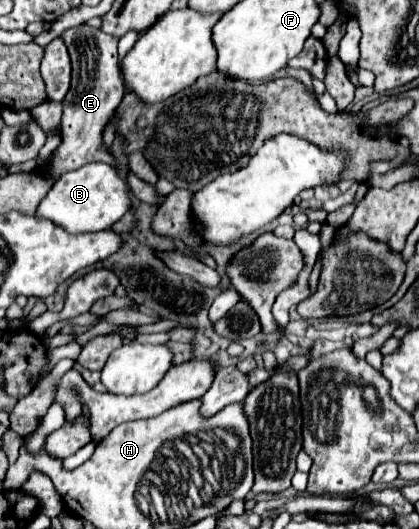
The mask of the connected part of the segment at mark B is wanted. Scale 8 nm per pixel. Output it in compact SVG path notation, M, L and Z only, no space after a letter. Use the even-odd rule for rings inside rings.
M91 162L59 176L55 186L39 204L37 214L67 228L67 232L71 234L81 234L81 232L109 230L129 208L131 198L125 178L121 178L109 164Z

